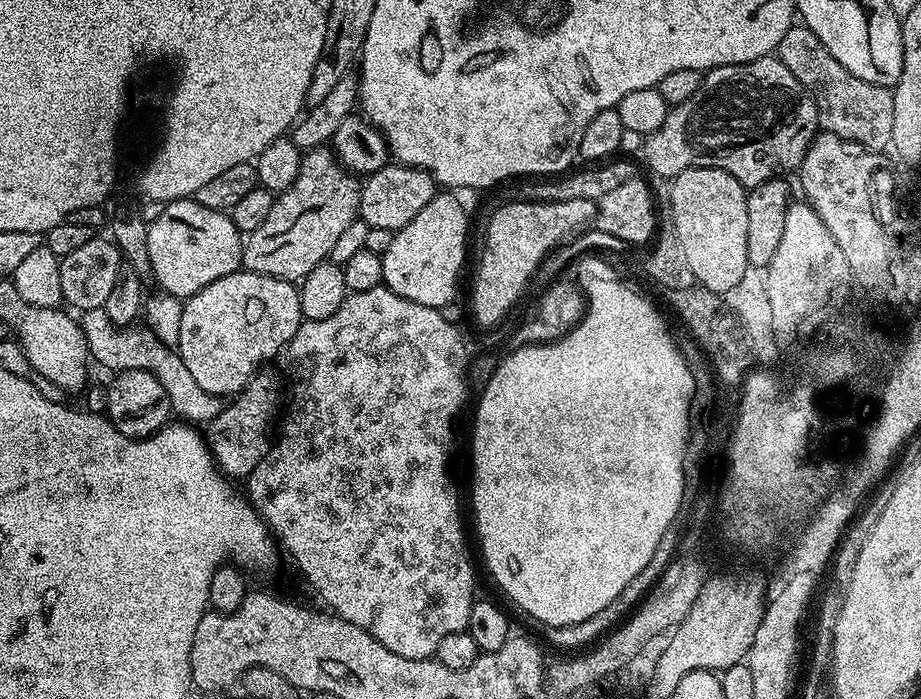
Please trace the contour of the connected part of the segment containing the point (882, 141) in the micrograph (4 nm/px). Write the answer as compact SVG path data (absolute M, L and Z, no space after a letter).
M803 26L786 30L775 55L816 101L823 131L838 134L844 140L852 140L869 150L892 144L894 102L889 89L850 74L850 70L846 70L846 66L842 66L842 62L838 62L830 50L826 50L826 46L822 46L820 39Z

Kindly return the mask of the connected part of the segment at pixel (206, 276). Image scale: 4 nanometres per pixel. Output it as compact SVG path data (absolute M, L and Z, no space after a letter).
M194 198L167 201L165 210L148 225L146 250L150 252L151 279L160 283L161 293L193 296L210 282L241 271L244 243L229 213L210 210Z

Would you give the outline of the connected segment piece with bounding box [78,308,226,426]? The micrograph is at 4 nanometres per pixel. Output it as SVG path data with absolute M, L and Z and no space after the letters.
M91 308L79 317L78 323L86 338L89 357L95 363L97 360L102 367L109 368L109 373L112 374L126 370L146 370L154 374L154 378L162 382L166 398L170 398L172 403L172 411L181 421L193 426L207 426L224 411L225 401L221 397L206 394L206 390L202 390L202 386L194 382L186 362L182 362L179 351L166 346L166 343L160 341L147 326L120 328L114 322L110 322L103 308Z

